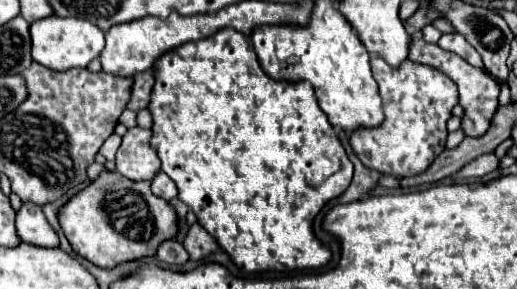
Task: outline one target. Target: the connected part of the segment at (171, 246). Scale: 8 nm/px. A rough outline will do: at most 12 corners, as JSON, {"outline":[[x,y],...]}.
{"outline":[[177,240],[159,246],[157,258],[167,264],[183,266],[189,260],[187,250]]}

